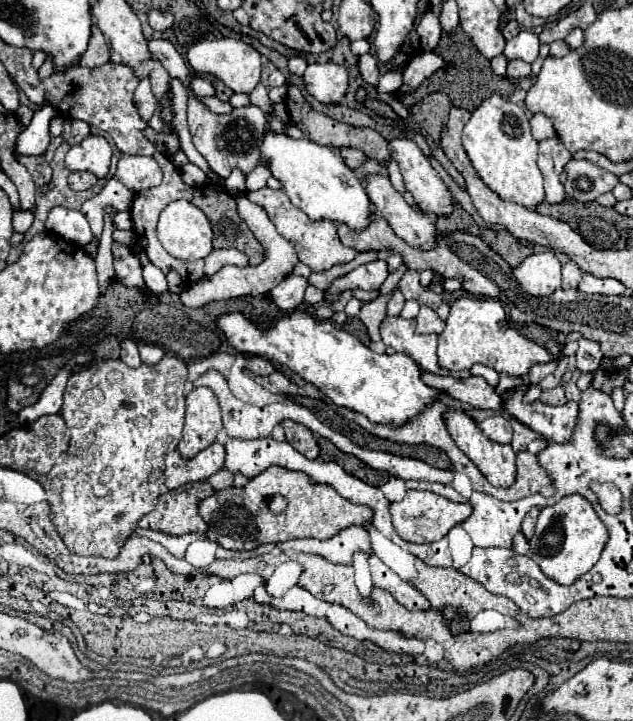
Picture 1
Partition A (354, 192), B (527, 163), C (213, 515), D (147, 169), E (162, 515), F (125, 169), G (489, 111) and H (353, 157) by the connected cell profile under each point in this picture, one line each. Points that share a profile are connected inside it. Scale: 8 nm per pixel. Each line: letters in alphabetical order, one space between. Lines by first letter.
A
B G
C
D F
E
H

